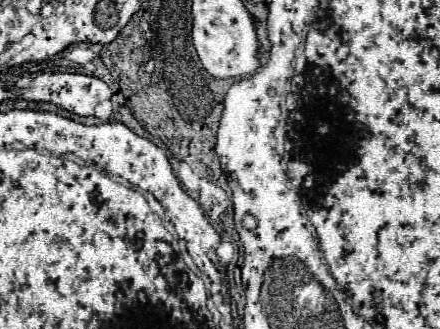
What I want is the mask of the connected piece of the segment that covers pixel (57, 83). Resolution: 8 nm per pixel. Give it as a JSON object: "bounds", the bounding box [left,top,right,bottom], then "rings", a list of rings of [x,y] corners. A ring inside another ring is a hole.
{"bounds":[21,74,113,116],"rings":[[[41,74],[33,88],[21,90],[21,98],[33,102],[51,102],[77,116],[93,116],[97,104],[113,96],[111,88],[95,76],[85,74]]]}

